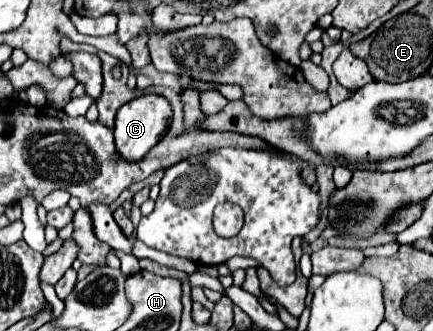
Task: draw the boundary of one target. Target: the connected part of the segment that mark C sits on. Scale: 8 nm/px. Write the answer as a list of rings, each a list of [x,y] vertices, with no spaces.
[[[147,94],[147,96],[139,96],[127,104],[123,104],[117,112],[115,118],[115,146],[117,152],[123,160],[131,162],[131,160],[141,160],[169,130],[169,122],[171,122],[171,106],[163,96],[155,96],[155,94]]]

